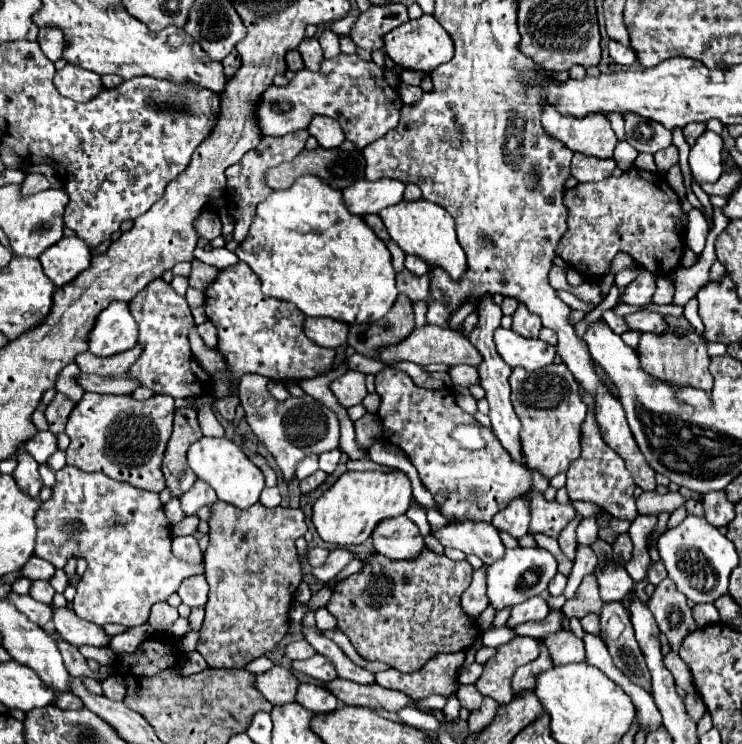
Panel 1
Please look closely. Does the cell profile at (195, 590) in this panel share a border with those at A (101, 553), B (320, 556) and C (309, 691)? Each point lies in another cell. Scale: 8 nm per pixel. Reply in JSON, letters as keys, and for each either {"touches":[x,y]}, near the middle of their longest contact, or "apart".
{"A":{"touches":[187,578]},"B":"apart","C":"apart"}

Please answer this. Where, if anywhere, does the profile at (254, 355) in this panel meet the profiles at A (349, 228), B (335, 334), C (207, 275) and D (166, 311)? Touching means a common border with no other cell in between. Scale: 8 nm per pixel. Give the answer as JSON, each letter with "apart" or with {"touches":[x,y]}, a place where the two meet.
{"A":{"touches":[268,295]},"B":{"touches":[312,339]},"C":{"touches":[212,281]},"D":{"touches":[209,381]}}

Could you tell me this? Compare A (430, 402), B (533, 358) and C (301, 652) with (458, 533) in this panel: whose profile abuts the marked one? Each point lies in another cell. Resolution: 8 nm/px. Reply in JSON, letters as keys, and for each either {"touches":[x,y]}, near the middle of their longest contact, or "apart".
{"A":{"touches":[470,520]},"B":"apart","C":"apart"}

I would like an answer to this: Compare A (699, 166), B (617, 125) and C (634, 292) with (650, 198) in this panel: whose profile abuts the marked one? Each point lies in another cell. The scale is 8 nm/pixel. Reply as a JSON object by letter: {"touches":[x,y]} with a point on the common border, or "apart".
{"A":"apart","B":"apart","C":{"touches":[649,271]}}

